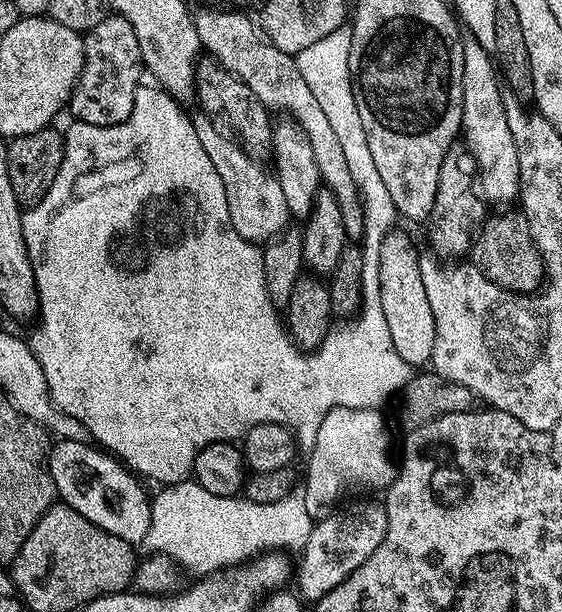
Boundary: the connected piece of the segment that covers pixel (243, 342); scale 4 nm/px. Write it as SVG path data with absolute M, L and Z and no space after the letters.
M338 27L331 30L331 32L329 32L329 34L325 37L319 39L317 43L311 43L311 47L307 47L303 51L299 51L295 54L295 60L297 62L297 66L299 67L299 75L303 75L303 80L307 82L307 87L311 87L311 92L315 94L315 99L319 102L319 107L323 107L325 109L327 120L331 123L331 128L333 128L334 134L338 139L339 147L343 147L343 156L347 159L347 167L351 170L351 172L353 172L353 178L357 184L357 191L361 194L361 203L365 207L365 231L363 234L363 244L361 245L361 254L363 255L361 308L352 319L345 319L340 323L337 323L341 325L334 324L332 328L330 328L329 333L323 339L323 343L318 345L315 351L309 352L300 348L293 342L293 338L289 336L285 328L285 322L279 316L278 306L274 305L271 295L267 291L267 279L265 278L265 267L263 265L262 246L252 241L248 241L247 239L243 239L243 235L239 235L239 231L235 231L235 227L231 223L231 215L227 211L227 191L223 191L223 179L219 179L219 171L215 171L215 167L211 163L211 159L207 155L207 151L203 151L203 147L199 143L199 135L195 135L193 117L190 116L190 114L185 114L184 111L177 106L180 105L178 98L172 97L160 87L154 87L149 83L142 84L141 88L135 91L135 99L133 100L133 106L131 107L131 115L123 123L119 123L118 125L95 127L91 123L73 121L72 124L70 124L70 129L68 130L66 128L64 130L63 136L65 138L65 154L63 155L63 163L59 167L59 171L55 175L55 179L51 183L51 187L47 191L47 195L43 195L43 199L39 204L28 206L28 208L26 208L21 214L21 222L23 223L23 239L27 243L27 255L31 259L31 267L35 271L35 283L37 284L37 308L39 310L39 322L41 321L41 329L37 329L33 333L31 348L35 359L39 361L39 367L43 371L43 375L47 379L49 398L53 400L53 404L56 405L59 411L63 411L67 415L71 415L71 419L79 419L79 423L83 423L83 427L87 427L90 438L92 438L92 440L96 442L100 448L112 453L118 461L124 463L128 466L128 468L132 469L133 472L137 474L138 478L144 479L146 482L181 481L178 485L169 485L166 489L159 490L157 497L155 493L155 496L151 501L151 523L149 524L147 535L145 536L143 543L145 547L148 546L147 549L150 552L163 554L165 557L169 557L172 561L176 562L182 570L187 569L189 572L193 573L192 576L195 577L208 576L209 574L215 573L221 569L229 568L233 565L244 564L246 561L256 556L260 556L264 552L284 550L286 548L284 545L297 545L296 547L304 546L304 543L311 535L311 531L313 530L313 526L315 524L315 518L311 515L307 515L307 507L305 506L304 496L297 491L290 491L286 497L279 499L273 505L271 503L255 503L253 505L249 501L246 501L244 496L241 495L236 497L211 495L211 491L207 491L204 487L198 485L196 481L190 479L195 459L203 447L207 447L211 443L219 443L220 441L233 441L234 439L244 438L246 431L248 431L251 427L255 427L259 423L275 423L276 425L280 425L282 429L291 431L292 436L296 438L300 444L302 441L302 443L305 444L305 447L312 446L315 435L319 431L319 423L323 423L323 419L327 415L327 411L331 411L335 407L377 409L378 406L380 406L380 401L387 400L392 393L395 393L395 395L400 394L403 388L405 388L405 385L408 383L409 378L415 373L414 366L408 365L408 363L406 363L403 359L399 359L399 351L395 351L395 343L391 343L391 331L387 331L387 318L383 315L381 288L379 287L379 251L381 250L383 239L387 236L387 234L394 232L396 225L393 224L395 224L396 221L399 221L399 214L397 208L395 207L395 203L391 203L391 194L388 193L387 187L384 185L383 179L379 175L379 170L375 168L375 159L371 156L371 147L367 147L367 131L363 131L363 122L361 122L361 118L359 116L359 107L355 107L355 95L353 94L353 88L351 87L351 71L349 70L349 52L351 51L352 34L352 28Z

